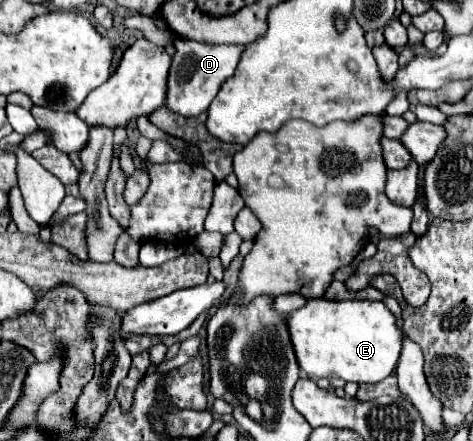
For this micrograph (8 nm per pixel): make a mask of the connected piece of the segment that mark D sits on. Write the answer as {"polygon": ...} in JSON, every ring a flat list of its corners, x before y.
{"polygon":[[175,34,175,56,169,70,167,80,167,94,165,94,165,108,179,116,199,116,209,108,213,98,219,92,219,86,233,76,239,56,243,52,243,46,221,46,221,44,203,44,195,40,187,40]]}

